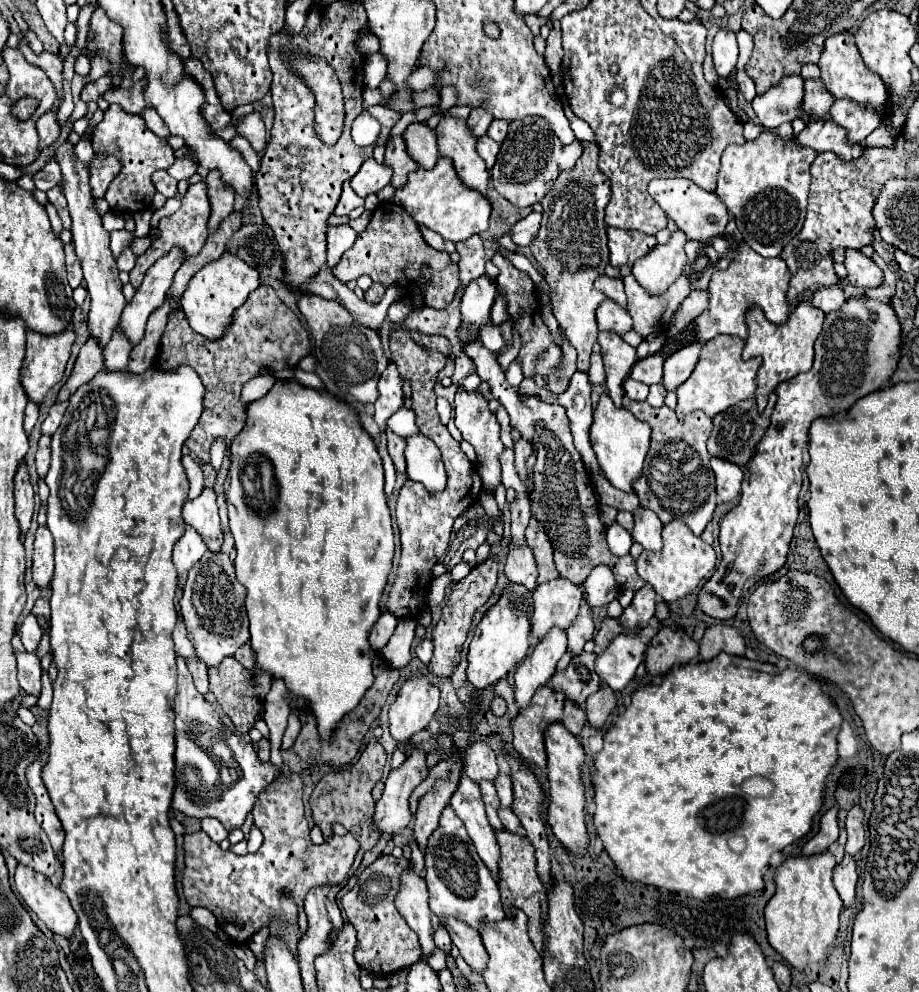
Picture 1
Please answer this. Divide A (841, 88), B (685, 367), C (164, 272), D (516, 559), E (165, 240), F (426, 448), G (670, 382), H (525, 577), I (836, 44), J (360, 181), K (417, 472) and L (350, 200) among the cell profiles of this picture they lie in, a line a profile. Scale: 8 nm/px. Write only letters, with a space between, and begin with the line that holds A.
A I
B G
C
D H
E
F K
J
L

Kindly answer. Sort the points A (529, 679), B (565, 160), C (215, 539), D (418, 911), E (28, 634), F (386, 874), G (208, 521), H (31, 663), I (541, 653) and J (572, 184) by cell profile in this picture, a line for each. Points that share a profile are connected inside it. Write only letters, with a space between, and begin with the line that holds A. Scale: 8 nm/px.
A I
B
C G
D
E
F
H
J

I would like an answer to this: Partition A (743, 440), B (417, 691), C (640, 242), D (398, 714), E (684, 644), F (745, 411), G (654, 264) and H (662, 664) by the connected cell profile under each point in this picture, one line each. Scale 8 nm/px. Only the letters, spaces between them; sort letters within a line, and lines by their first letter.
A F
B D
C
E H
G

